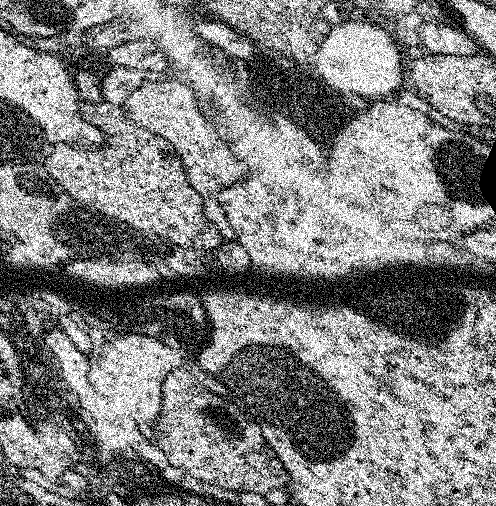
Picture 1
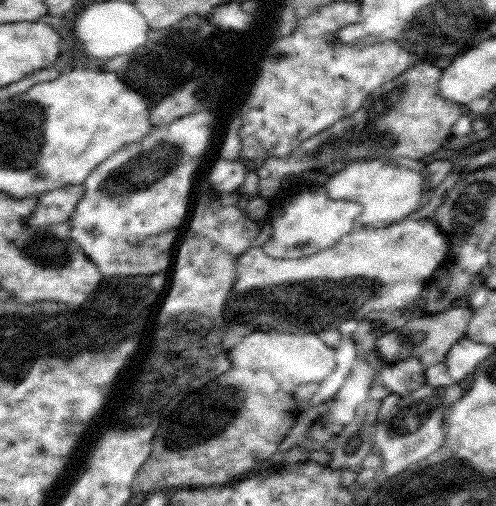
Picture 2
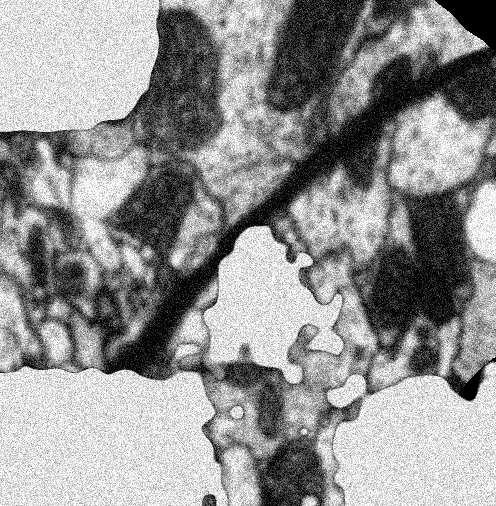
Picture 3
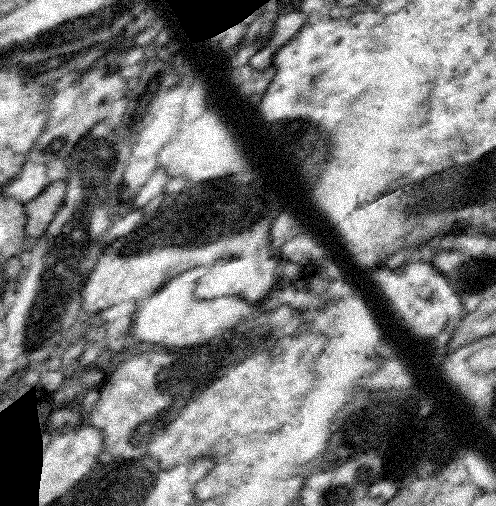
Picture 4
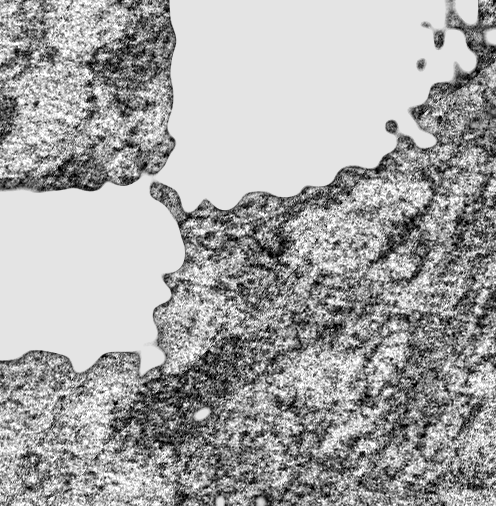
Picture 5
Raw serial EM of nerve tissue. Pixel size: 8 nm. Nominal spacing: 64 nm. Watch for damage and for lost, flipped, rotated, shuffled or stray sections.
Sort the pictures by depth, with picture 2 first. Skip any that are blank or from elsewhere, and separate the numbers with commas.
2, 3, 4, 1, 5

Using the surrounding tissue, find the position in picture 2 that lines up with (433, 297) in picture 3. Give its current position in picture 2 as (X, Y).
(220, 51)

